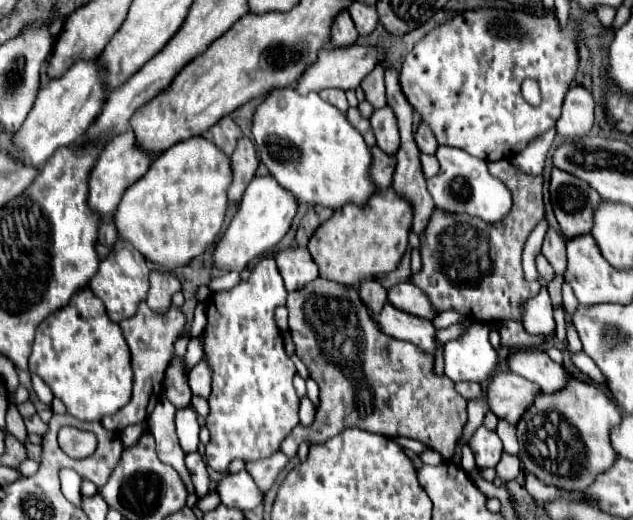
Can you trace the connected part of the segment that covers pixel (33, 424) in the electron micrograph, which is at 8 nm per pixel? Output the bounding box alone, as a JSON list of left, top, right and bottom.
[24,414,48,436]

